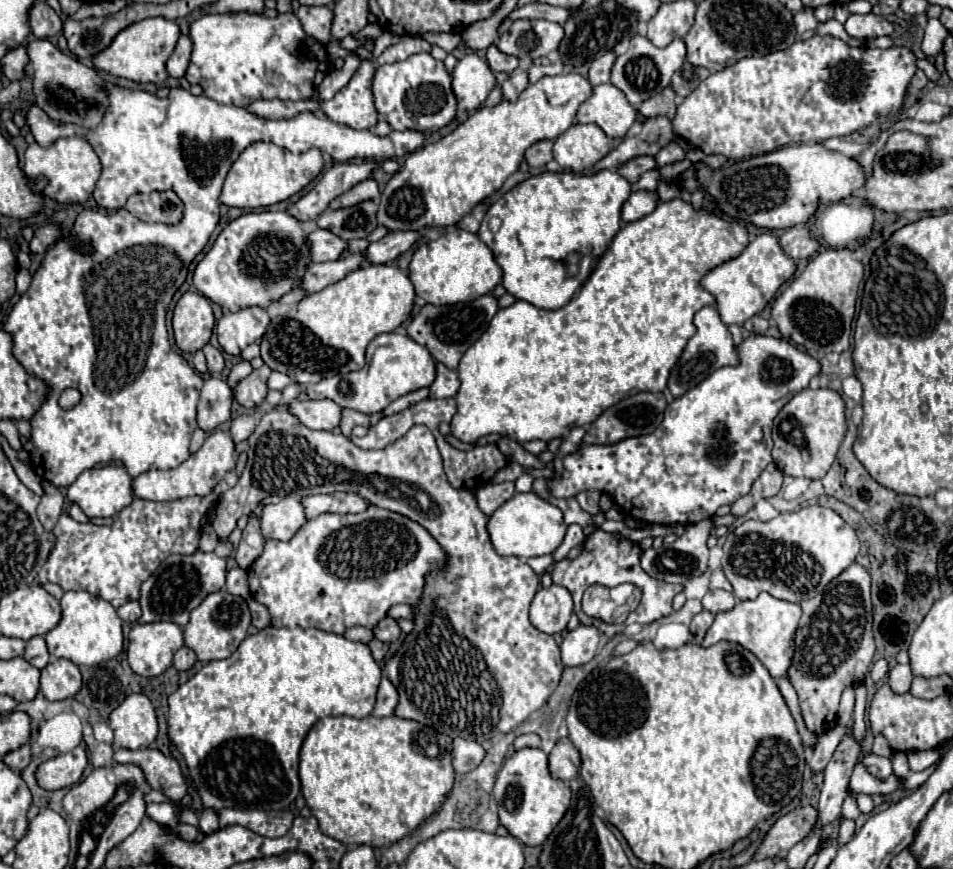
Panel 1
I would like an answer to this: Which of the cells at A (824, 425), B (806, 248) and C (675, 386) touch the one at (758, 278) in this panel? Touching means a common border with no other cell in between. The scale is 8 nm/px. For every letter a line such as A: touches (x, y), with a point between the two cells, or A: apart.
A: apart
B: touches (783, 250)
C: touches (719, 315)

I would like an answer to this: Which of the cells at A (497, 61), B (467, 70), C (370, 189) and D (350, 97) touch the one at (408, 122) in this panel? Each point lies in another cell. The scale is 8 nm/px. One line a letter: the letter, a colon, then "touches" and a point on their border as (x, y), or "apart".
A: apart
B: touches (452, 89)
C: apart
D: touches (372, 91)

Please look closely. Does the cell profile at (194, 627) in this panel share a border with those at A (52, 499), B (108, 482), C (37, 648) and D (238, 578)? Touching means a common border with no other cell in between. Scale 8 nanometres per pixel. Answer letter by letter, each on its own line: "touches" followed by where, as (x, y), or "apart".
A: apart
B: apart
C: apart
D: touches (233, 593)

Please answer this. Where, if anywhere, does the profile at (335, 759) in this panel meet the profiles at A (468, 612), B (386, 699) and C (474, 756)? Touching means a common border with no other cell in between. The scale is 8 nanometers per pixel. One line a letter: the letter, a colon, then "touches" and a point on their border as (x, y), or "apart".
A: touches (424, 724)
B: touches (381, 716)
C: touches (451, 758)

